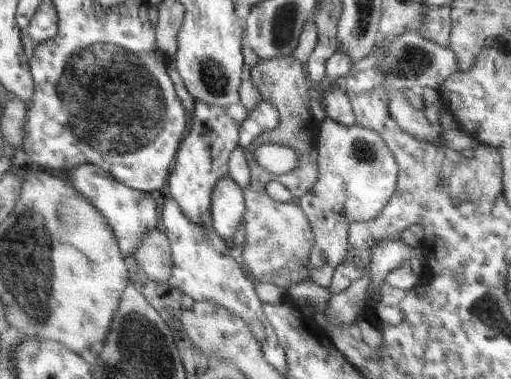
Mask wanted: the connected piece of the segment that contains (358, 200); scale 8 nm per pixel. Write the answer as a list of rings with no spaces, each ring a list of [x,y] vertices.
[[[327,118],[318,131],[318,178],[311,191],[298,198],[305,212],[315,244],[325,256],[327,265],[311,270],[311,279],[328,287],[331,277],[350,257],[348,229],[351,222],[374,220],[388,204],[396,190],[398,165],[388,145],[373,129],[360,125],[343,125]]]

